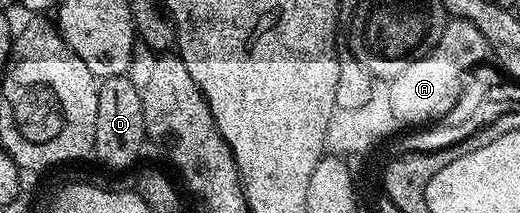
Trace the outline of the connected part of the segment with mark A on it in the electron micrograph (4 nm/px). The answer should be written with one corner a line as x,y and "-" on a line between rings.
447,21
440,40
420,60
412,60
404,72
389,79
396,120
406,128
422,128
445,119
460,100
464,83
475,68
490,54
490,46
471,22

